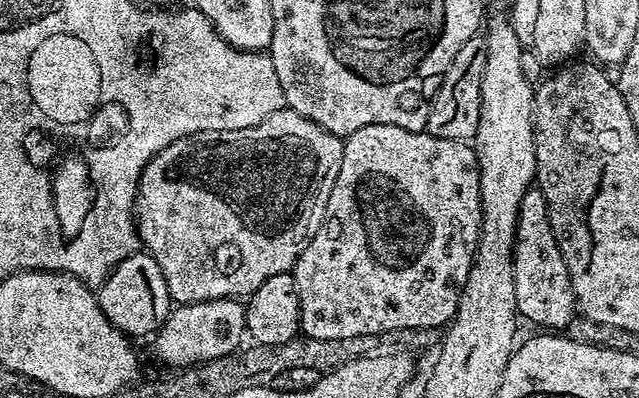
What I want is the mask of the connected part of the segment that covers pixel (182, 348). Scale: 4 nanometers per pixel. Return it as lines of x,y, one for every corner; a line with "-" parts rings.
232,297
211,299
210,301
191,303
190,305
177,305
152,338
152,341
154,340
153,353
165,365
181,365
177,367
199,366
204,365
206,361
217,360
229,353
236,353
237,350
242,348
246,337
245,305
240,300

